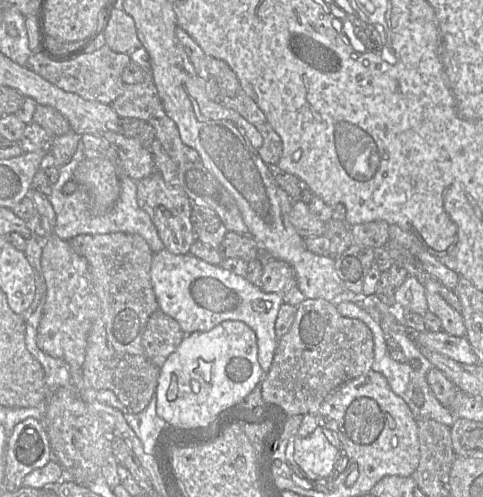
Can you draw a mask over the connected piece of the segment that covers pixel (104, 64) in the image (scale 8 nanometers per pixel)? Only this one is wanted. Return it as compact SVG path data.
M105 44L94 52L85 52L73 60L63 62L53 61L37 51L31 54L26 67L64 91L76 93L89 101L110 105L124 91L122 72L130 62L129 54L115 52Z

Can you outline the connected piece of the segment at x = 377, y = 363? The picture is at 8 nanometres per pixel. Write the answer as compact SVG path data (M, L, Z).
M349 301L340 302L336 305L336 309L344 317L360 319L371 330L374 339L374 361L372 370L379 372L386 378L391 390L407 403L415 421L418 422L419 420L432 419L451 427L455 417L448 408L441 405L437 400L426 380L426 374L433 366L421 354L419 346L414 342L412 337L406 333L394 333L393 340L397 343L399 349L407 359L407 362L401 363L391 358L381 326L359 303Z

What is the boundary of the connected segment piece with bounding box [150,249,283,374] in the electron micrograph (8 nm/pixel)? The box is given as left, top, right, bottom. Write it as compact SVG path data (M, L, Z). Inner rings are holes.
M167 249L153 256L150 277L159 309L174 318L185 334L205 332L226 320L238 320L248 325L256 335L258 362L267 374L277 346L275 322L283 301L276 293L266 293L249 282L245 277L234 274L220 265L209 264L192 254L173 254Z

